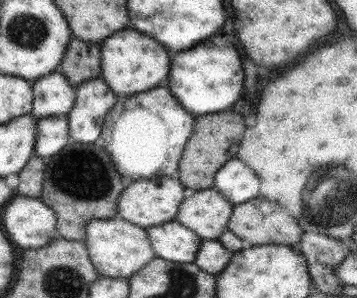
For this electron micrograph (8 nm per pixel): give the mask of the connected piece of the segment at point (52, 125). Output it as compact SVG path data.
M66 115L38 117L34 122L36 124L34 155L46 160L66 146L70 137Z

